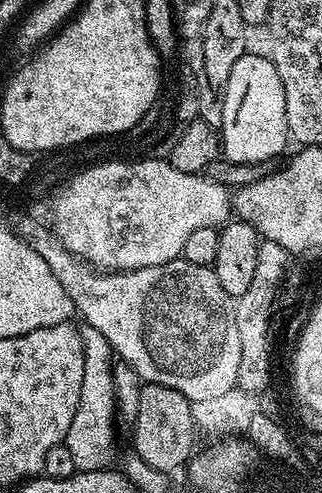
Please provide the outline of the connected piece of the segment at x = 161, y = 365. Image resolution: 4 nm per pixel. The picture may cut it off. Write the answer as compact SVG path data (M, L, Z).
M56 236L37 251L39 258L51 266L51 274L59 278L63 290L73 299L74 309L85 315L85 324L93 328L113 347L126 365L135 370L147 384L179 390L194 405L203 406L208 397L220 396L237 384L239 369L239 329L235 323L235 300L223 290L219 278L210 266L195 266L184 258L163 266L143 266L130 272L103 272L72 256Z

